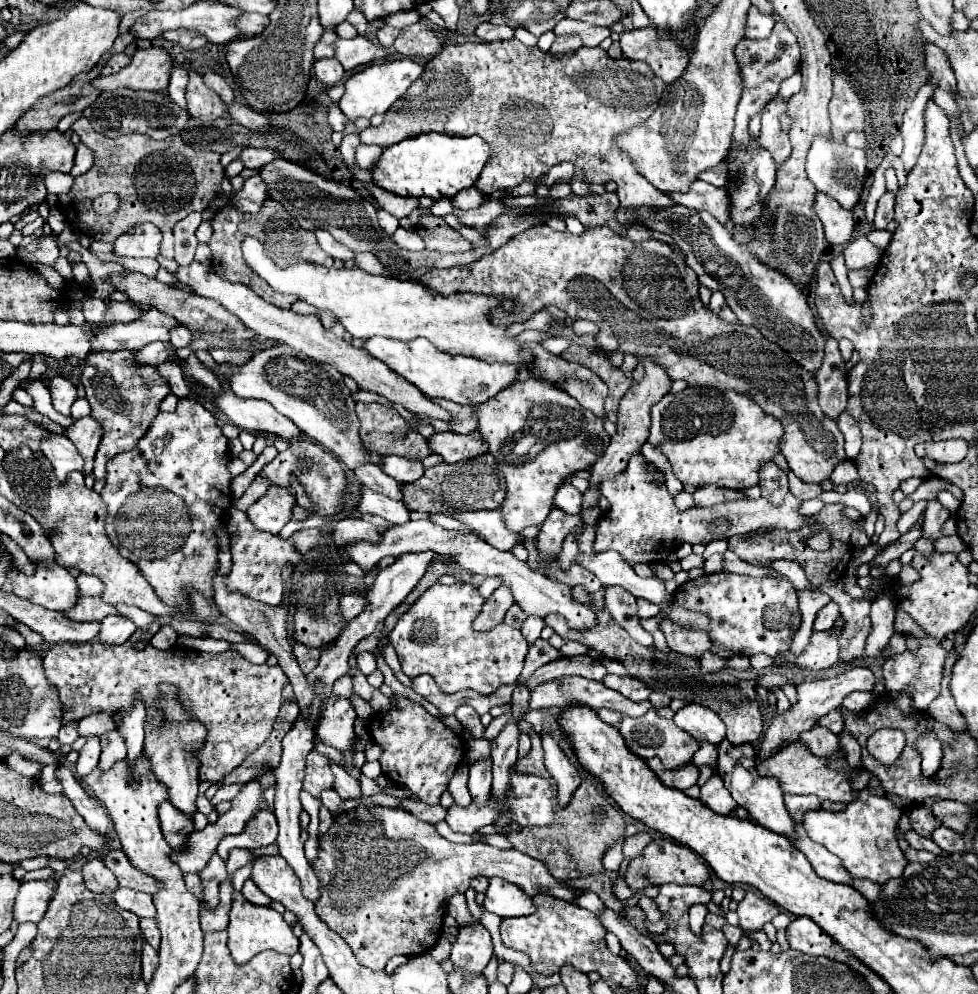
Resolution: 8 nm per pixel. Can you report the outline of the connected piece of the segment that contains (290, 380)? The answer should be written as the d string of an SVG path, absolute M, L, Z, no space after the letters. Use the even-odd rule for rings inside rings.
M282 344L256 354L244 366L236 366L230 376L230 388L242 398L262 398L270 402L280 414L288 416L304 436L336 454L352 472L362 464L380 466L384 458L382 454L364 448L358 434L360 420L354 412L354 400L344 384L344 376L334 366L306 358Z

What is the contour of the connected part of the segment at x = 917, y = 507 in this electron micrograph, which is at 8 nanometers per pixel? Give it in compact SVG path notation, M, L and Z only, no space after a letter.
M922 500L922 502L916 502L908 512L904 512L904 514L900 516L900 520L898 520L898 530L900 530L900 534L906 534L906 532L920 520L924 508L926 508L926 502Z

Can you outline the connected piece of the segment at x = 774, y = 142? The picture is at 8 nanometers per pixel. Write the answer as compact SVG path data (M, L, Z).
M774 98L762 112L762 132L758 138L758 146L768 150L780 168L790 156L790 140L788 134L780 128L780 116L786 114L786 102Z

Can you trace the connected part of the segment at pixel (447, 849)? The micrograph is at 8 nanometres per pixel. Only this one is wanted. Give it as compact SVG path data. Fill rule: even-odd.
M384 806L354 808L334 816L332 826L320 838L318 856L314 858L314 872L320 880L320 898L314 902L316 914L328 924L330 930L344 938L358 962L370 970L382 970L394 954L414 956L432 950L442 934L446 914L444 900L452 894L466 892L468 882L476 876L500 876L520 886L528 896L550 894L572 904L582 894L582 890L570 888L566 882L556 880L540 860L534 860L518 850L498 850L488 844L452 844L438 836L434 826L428 822L418 820L400 808Z

